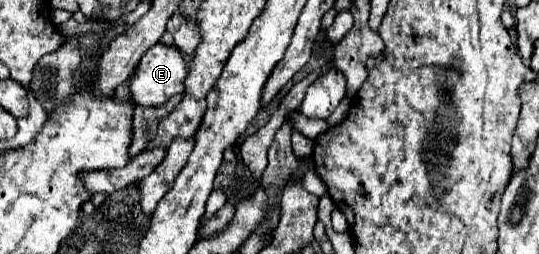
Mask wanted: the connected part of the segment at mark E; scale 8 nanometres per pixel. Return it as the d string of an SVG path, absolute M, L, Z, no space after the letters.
M155 44L151 46L139 64L139 70L135 74L135 78L131 80L131 98L139 104L139 106L161 106L165 104L171 96L175 94L183 94L185 86L183 80L187 76L187 64L181 56L181 52L175 46L163 46L163 44Z

